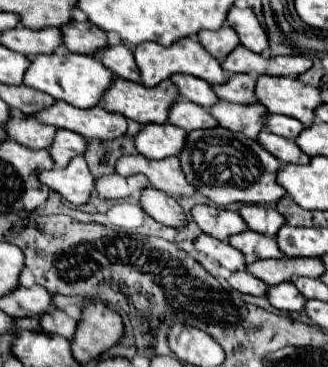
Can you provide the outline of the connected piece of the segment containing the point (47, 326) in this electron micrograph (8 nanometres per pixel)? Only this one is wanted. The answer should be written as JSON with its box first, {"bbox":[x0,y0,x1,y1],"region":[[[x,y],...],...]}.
{"bbox":[39,310,77,340],"region":[[[51,310],[49,314],[39,314],[39,324],[41,324],[43,332],[59,334],[59,336],[65,336],[67,340],[71,340],[73,334],[75,334],[75,324],[77,322],[61,310]]]}

